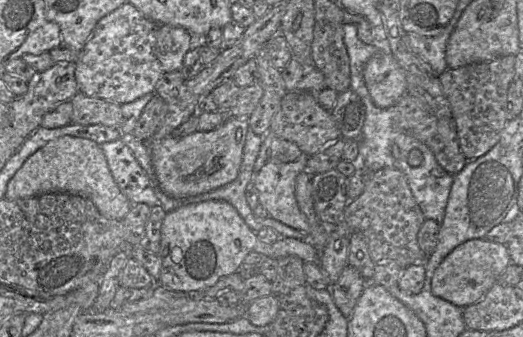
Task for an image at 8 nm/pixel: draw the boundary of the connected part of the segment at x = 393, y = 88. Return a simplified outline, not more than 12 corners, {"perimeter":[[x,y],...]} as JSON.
{"perimeter":[[379,51],[363,77],[378,108],[407,92],[404,71],[390,51]]}

